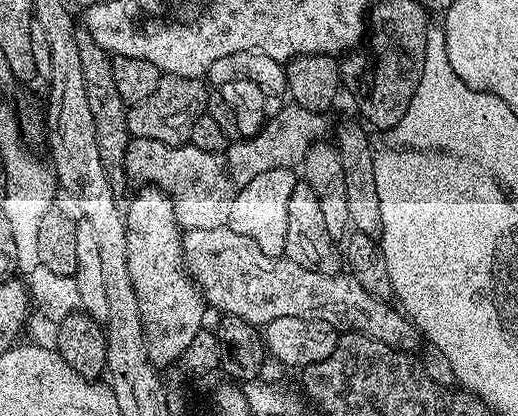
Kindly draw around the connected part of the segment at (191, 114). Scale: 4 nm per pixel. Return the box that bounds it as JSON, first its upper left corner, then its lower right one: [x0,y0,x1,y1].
[126,75,208,145]

